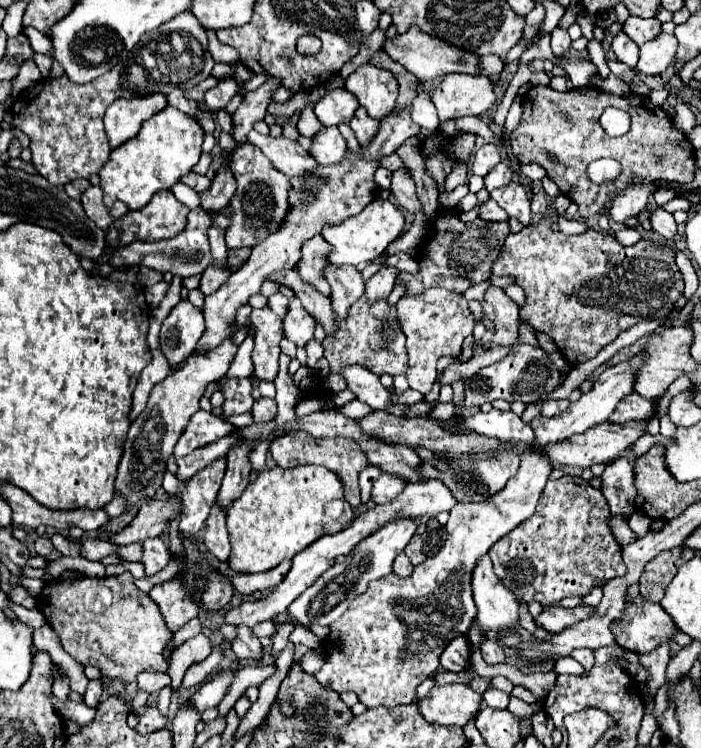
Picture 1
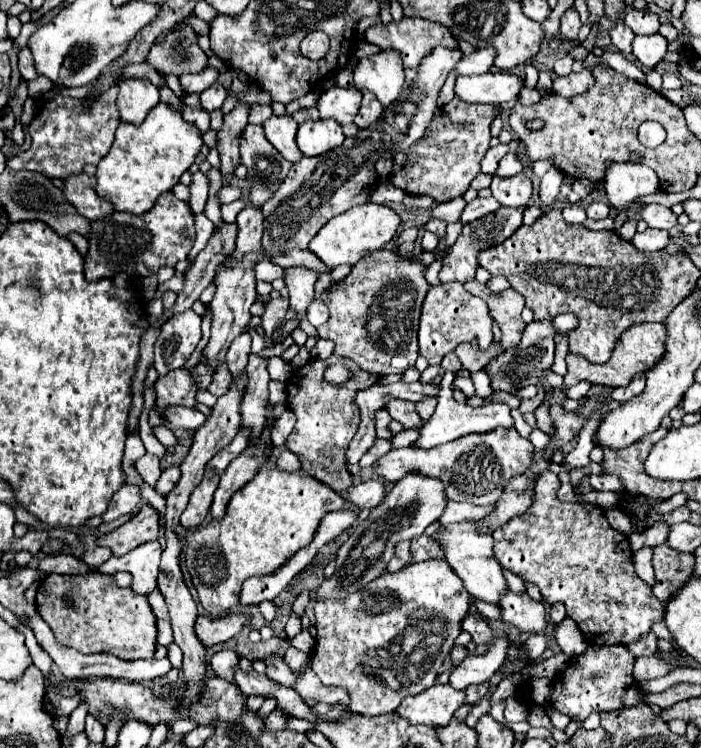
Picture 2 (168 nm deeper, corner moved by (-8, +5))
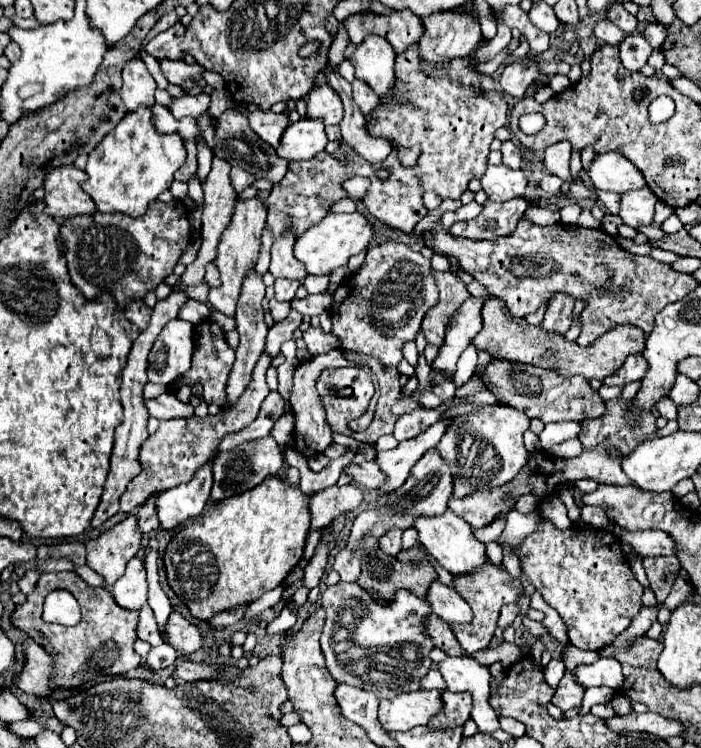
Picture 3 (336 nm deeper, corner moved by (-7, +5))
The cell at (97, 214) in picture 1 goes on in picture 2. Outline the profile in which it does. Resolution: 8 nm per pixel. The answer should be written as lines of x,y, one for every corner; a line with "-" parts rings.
79,173
63,179
63,183
65,183
63,187
65,199
77,209
79,215
91,221
103,217
101,197
95,193
95,177
89,177
87,173

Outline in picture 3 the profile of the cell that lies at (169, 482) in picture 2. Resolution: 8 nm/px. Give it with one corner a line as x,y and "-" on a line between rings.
152,495
138,511
138,525
142,533
152,533
154,529
158,529
158,509
154,507
158,495

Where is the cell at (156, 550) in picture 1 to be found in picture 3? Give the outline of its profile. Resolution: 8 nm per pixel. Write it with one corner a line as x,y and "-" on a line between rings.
140,555
130,559
124,575
112,587
114,601
124,609
140,609
148,601
148,579
146,565

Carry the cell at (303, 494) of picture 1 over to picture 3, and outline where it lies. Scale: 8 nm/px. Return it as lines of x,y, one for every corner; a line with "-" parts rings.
272,475
250,491
212,503
202,519
198,517
194,523
180,529
166,547
164,565
168,571
170,587
182,597
190,613
196,619
210,619
220,611
252,603
262,593
280,585
302,559
306,537
310,531
308,503
312,497
314,495
302,493
300,485
288,485
282,477

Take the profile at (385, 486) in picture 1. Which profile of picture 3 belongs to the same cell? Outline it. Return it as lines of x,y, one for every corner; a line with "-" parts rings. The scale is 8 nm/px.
334,485
318,491
310,501
312,529
328,527
338,515
356,511
364,503
364,491
358,485

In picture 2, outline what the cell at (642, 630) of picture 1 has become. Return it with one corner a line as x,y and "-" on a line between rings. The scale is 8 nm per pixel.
543,471
543,475
537,477
535,503
523,515
513,517
509,523
493,531
495,557
505,569
513,571
523,581
535,583
545,603
563,603
567,617
577,623
589,645
599,645
599,641
609,641
611,645
635,643
643,633
651,631
655,621
663,619
663,605
653,595
651,587
637,577
629,537
619,531
611,531
603,511
597,505
559,501
559,485
559,477
551,471

